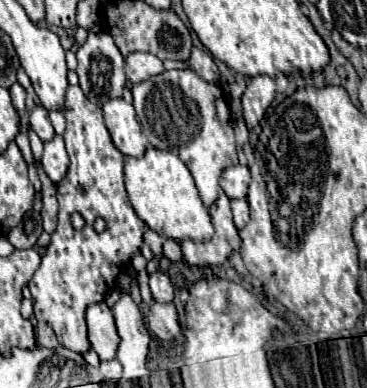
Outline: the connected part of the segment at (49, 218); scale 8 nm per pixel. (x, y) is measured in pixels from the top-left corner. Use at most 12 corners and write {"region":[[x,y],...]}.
{"region":[[37,163],[43,187],[43,229],[53,233],[59,209],[55,185]]}

